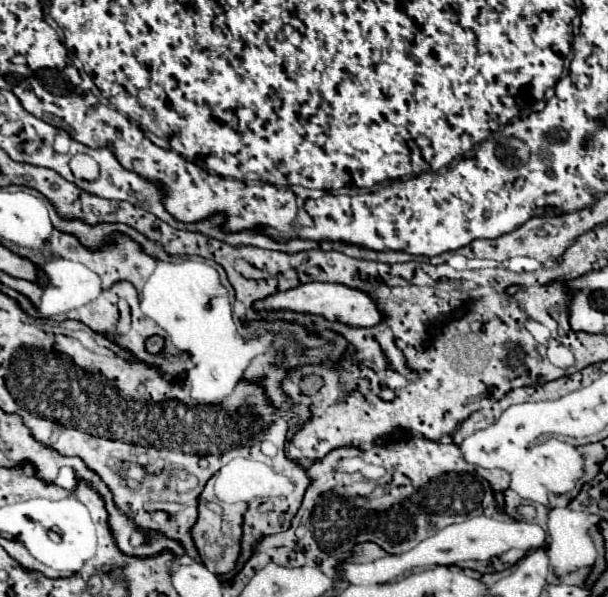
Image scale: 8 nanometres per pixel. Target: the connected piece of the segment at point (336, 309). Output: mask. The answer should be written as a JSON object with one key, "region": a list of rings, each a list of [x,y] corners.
{"region":[[[305,283],[295,289],[289,289],[285,293],[277,293],[273,297],[267,297],[263,301],[257,301],[253,305],[257,311],[261,309],[291,309],[291,311],[305,311],[305,313],[315,313],[323,315],[329,321],[343,321],[353,327],[373,327],[377,323],[383,323],[389,319],[389,315],[379,307],[379,303],[365,291],[353,289],[341,283]]]}

